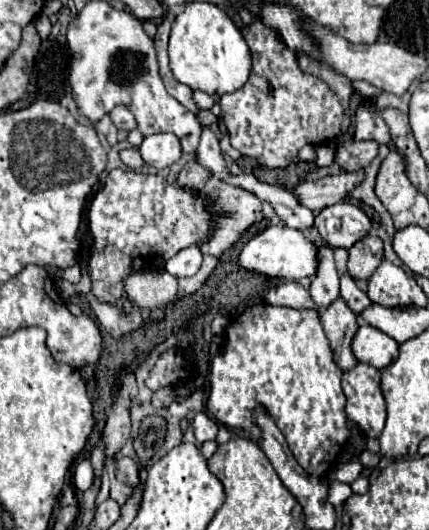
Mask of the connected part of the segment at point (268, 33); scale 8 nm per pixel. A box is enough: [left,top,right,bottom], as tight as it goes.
[219,18,343,168]

